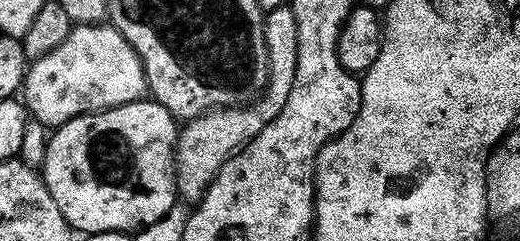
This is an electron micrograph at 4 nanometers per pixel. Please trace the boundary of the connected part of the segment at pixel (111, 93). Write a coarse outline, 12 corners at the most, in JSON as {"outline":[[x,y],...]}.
{"outline":[[71,25],[27,65],[33,121],[147,97],[140,56],[117,25]]}

